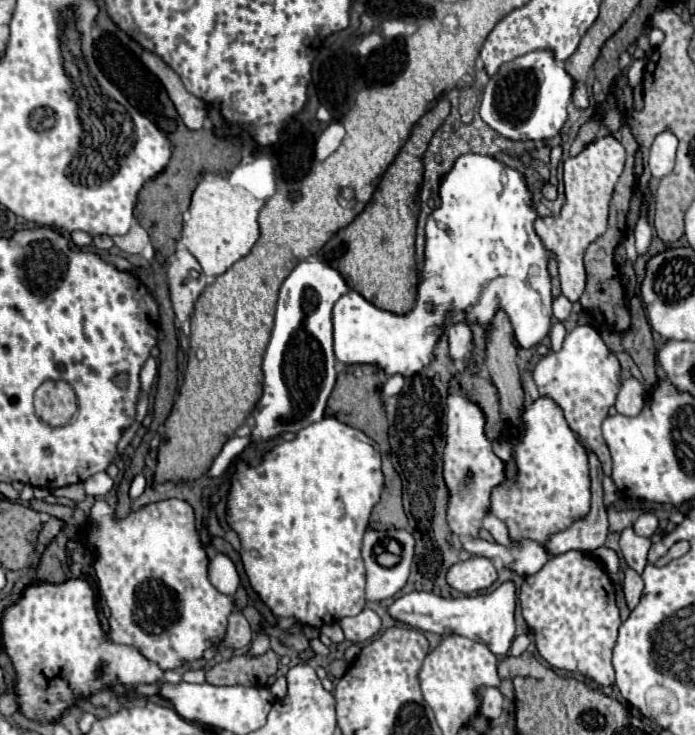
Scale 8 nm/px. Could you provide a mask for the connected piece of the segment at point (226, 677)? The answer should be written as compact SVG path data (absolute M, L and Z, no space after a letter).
M268 650L262 656L236 654L228 662L216 664L206 672L206 682L214 686L266 686L268 678L278 672L278 656L274 650Z

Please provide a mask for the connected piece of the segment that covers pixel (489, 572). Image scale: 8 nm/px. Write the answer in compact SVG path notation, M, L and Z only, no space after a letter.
M472 556L466 562L458 562L448 570L448 584L458 592L472 594L490 588L498 580L494 564L484 556Z

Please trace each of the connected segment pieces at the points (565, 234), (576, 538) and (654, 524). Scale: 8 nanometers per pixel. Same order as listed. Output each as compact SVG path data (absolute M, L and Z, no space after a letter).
M604 136L588 144L576 158L564 162L564 188L566 204L560 212L560 218L542 216L536 220L536 232L544 240L544 246L556 254L562 294L576 302L580 300L586 284L586 272L582 264L582 254L590 242L600 238L608 228L608 208L612 200L614 186L622 174L626 152L614 136Z
M590 454L590 478L592 478L592 510L576 520L572 526L568 526L562 532L552 534L544 548L550 556L560 556L570 550L580 552L594 552L604 546L608 536L608 518L606 518L606 506L602 500L602 466L594 454Z
M650 512L642 514L634 524L634 532L640 536L646 536L646 538L650 538L656 532L656 528L658 528L658 518Z

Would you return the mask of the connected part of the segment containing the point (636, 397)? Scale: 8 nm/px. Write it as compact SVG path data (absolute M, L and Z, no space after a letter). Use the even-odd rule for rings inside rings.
M628 378L622 382L622 388L616 398L616 410L624 416L636 416L640 414L640 408L646 400L646 388L640 380Z

